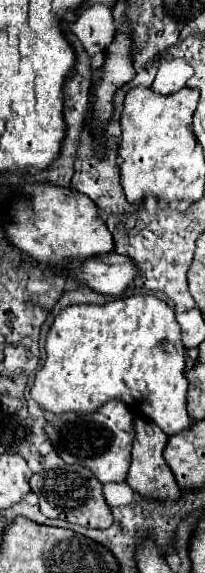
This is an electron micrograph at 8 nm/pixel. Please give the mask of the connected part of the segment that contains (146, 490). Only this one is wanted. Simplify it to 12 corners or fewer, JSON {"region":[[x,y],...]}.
{"region":[[134,417],[126,483],[140,495],[174,501],[180,487],[162,451],[168,435]]}

